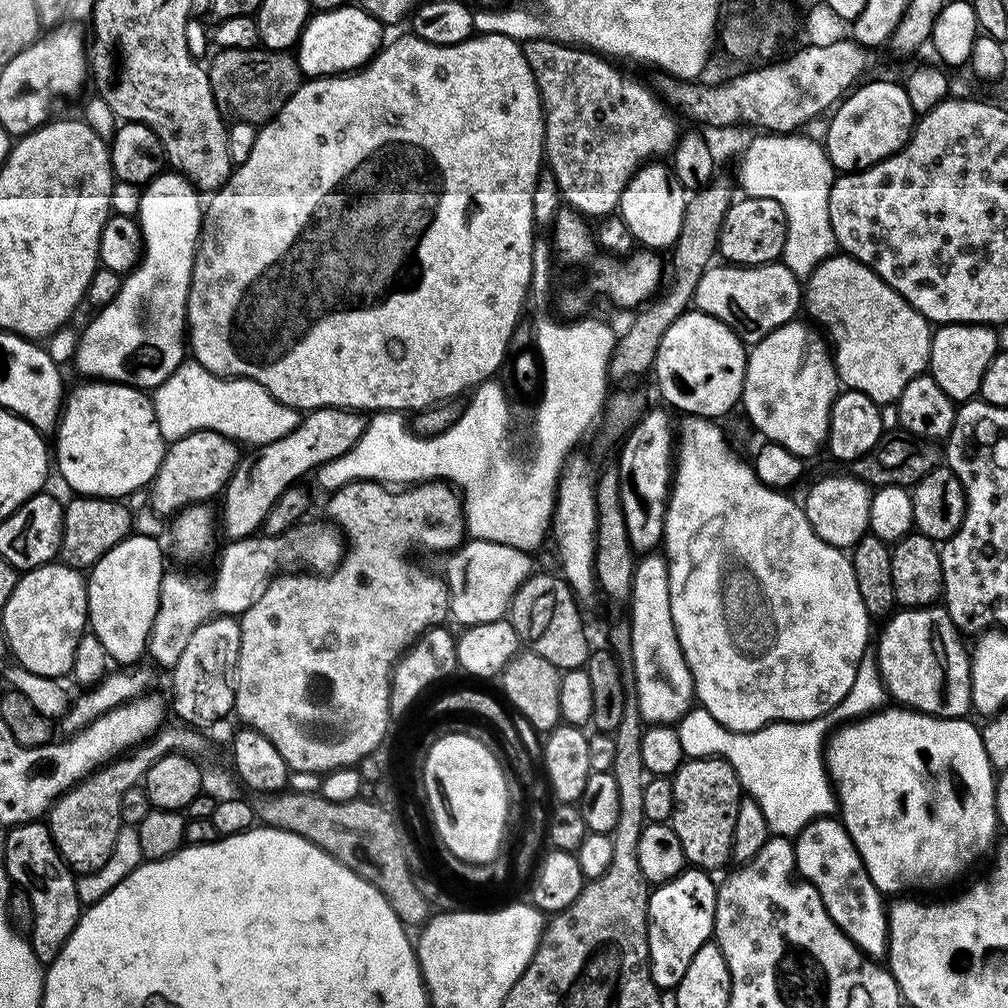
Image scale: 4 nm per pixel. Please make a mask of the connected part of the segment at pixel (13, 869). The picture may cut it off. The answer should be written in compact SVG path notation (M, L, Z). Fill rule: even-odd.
M47 823L16 824L4 833L4 860L2 866L8 872L13 885L24 884L28 900L32 903L32 936L30 943L41 965L47 966L58 958L62 946L74 934L80 921L82 905L76 885L78 876L68 867L62 854L54 846Z

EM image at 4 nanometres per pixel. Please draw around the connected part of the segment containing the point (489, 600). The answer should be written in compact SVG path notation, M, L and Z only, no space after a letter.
M469 539L445 557L442 576L448 587L449 613L465 627L503 619L518 586L534 571L527 551L490 541Z

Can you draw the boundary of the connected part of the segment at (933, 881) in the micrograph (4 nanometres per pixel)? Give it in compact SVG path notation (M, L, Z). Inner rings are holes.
M885 706L879 712L871 712L859 720L844 722L831 733L826 741L826 767L838 801L838 816L844 829L850 834L870 882L882 894L916 894L919 888L944 888L952 884L971 864L976 864L984 855L987 857L997 843L996 827L996 782L994 769L986 758L986 746L982 746L980 728L971 724L971 719L947 720L941 716L927 716L925 712L915 712L903 706Z

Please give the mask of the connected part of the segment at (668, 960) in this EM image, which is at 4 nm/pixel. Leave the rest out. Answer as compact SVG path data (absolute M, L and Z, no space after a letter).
M688 866L673 880L655 885L648 893L648 969L661 990L675 990L694 954L713 939L718 884L708 876L705 869Z

